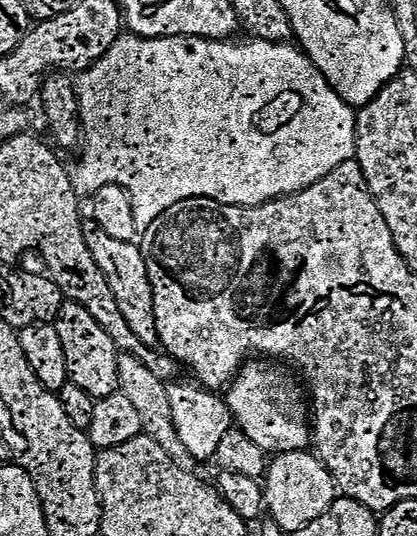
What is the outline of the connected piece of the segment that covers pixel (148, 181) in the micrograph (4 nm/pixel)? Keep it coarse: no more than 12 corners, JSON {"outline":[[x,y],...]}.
{"outline":[[121,35],[74,82],[76,194],[136,234],[355,155],[291,43]]}

